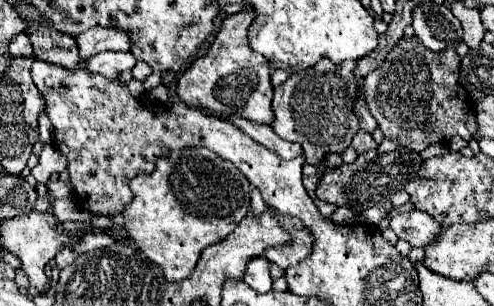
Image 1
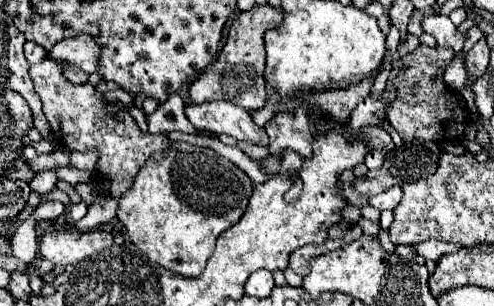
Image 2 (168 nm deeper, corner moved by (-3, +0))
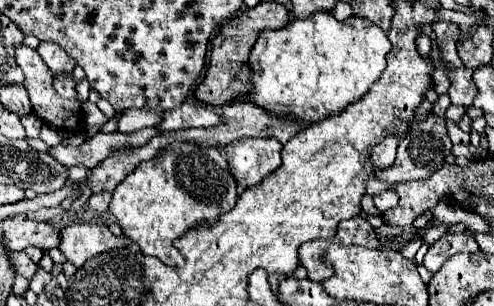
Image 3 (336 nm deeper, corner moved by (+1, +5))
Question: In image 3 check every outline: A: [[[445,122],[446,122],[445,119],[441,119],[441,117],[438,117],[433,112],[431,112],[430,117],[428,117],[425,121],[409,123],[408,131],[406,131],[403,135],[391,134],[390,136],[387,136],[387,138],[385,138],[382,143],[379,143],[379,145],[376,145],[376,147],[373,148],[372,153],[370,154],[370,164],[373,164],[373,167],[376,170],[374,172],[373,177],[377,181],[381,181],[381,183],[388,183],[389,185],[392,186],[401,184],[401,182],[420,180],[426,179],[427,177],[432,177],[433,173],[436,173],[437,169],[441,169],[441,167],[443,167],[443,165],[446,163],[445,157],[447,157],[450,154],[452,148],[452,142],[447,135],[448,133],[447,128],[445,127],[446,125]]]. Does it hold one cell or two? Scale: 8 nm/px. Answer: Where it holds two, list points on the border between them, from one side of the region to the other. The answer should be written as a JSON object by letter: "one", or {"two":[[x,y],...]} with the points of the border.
{"A":{"two":[[403,135],[398,140],[393,162],[384,168],[376,170]]}}

